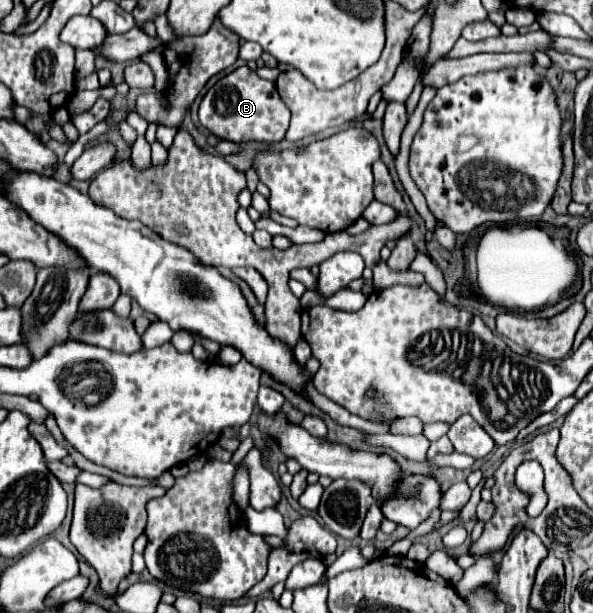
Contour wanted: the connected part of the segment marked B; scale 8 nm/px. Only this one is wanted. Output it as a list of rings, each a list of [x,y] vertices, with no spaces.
[[[247,65],[219,79],[199,103],[199,121],[209,133],[227,141],[281,141],[289,127],[291,111],[279,99],[275,83],[261,79]]]

